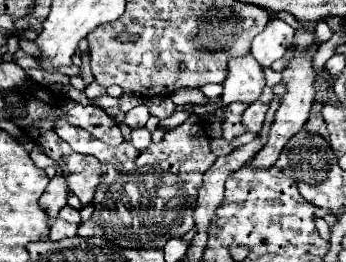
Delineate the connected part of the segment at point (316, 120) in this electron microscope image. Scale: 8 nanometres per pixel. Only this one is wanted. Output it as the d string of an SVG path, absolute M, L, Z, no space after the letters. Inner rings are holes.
M314 103L312 109L310 109L310 119L308 119L308 123L306 123L306 131L316 133L316 135L328 139L328 131L326 131L326 127L324 127L324 119L322 119L320 111L322 111L322 103Z

